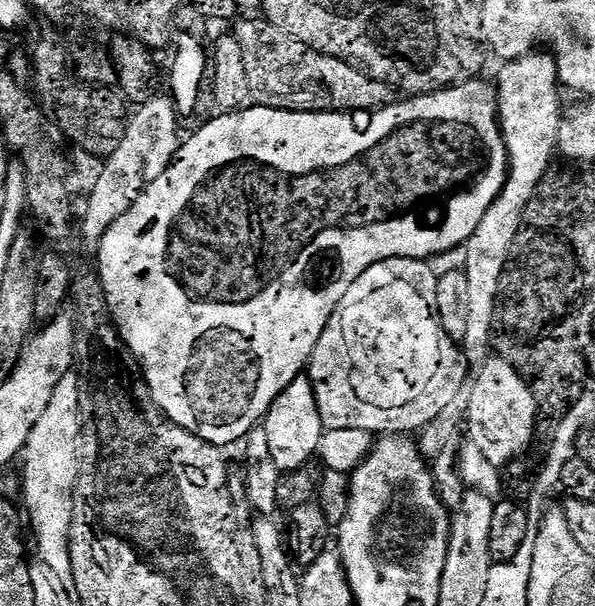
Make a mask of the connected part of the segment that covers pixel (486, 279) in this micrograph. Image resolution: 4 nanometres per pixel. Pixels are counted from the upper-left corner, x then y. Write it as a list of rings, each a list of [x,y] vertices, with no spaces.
[[[551,53],[523,54],[503,63],[498,81],[498,113],[500,130],[508,149],[508,179],[502,192],[490,204],[482,224],[468,237],[466,262],[463,272],[470,295],[470,312],[467,331],[462,343],[462,353],[469,363],[483,364],[488,361],[492,345],[492,325],[496,315],[496,297],[500,292],[500,280],[505,265],[512,255],[512,232],[516,230],[520,211],[540,177],[544,165],[553,162],[557,153],[559,126],[562,119],[560,90],[562,83],[556,73],[556,59]]]

